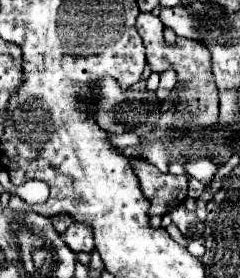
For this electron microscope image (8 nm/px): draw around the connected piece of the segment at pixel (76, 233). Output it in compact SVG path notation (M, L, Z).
M71 223L69 229L63 233L63 241L75 251L85 251L85 253L91 253L93 249L93 233L87 225L81 225L81 223Z

